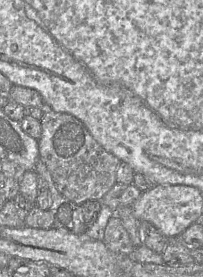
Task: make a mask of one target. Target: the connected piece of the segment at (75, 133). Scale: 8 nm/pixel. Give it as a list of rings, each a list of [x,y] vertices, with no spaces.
[[[44,108],[40,120],[42,132],[38,140],[39,159],[51,173],[58,191],[70,202],[81,205],[86,201],[100,201],[102,197],[117,183],[116,171],[121,161],[107,152],[90,134],[85,125],[76,117]]]

